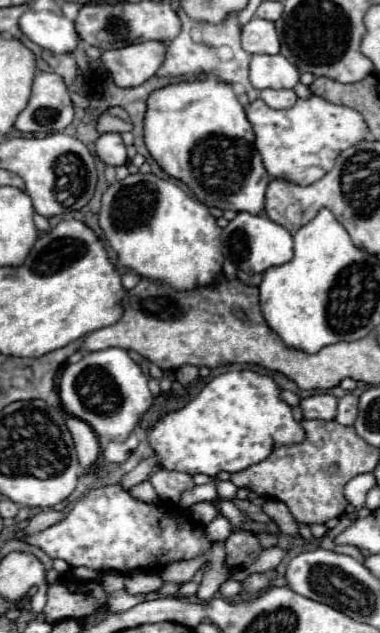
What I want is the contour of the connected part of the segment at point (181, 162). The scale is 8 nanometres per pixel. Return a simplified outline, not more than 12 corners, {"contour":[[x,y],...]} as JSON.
{"contour":[[229,83],[153,91],[145,145],[201,203],[263,211],[271,179]]}

